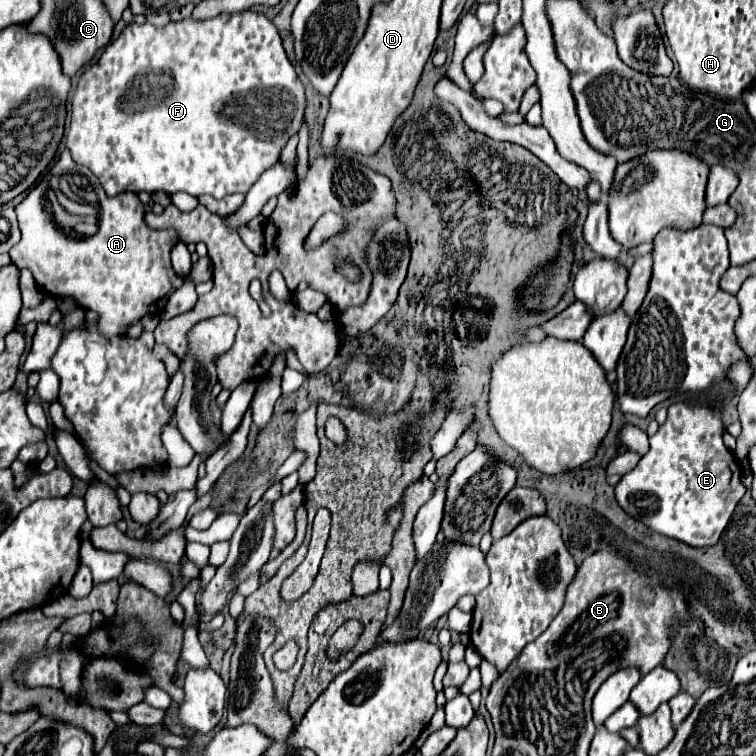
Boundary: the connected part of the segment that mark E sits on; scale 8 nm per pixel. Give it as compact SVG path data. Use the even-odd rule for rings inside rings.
M724 397L718 405L682 401L668 407L666 423L650 437L650 451L614 489L618 505L628 515L652 531L690 547L718 543L738 501L746 493L740 483L740 465L722 441L722 407L728 399Z

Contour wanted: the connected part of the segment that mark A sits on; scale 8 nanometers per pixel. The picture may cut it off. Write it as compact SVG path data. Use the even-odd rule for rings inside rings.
M68 149L62 151L48 175L16 207L16 215L22 239L10 249L12 263L18 269L30 269L46 295L52 295L54 299L70 297L82 309L96 311L100 317L102 335L122 335L130 323L142 319L148 313L160 313L168 297L184 283L184 277L176 273L172 275L170 263L170 251L180 241L178 231L150 229L144 223L144 205L136 195L124 193L108 197L98 179L86 167L80 169L72 161ZM72 169L90 179L100 203L98 233L84 239L64 237L44 207L50 179L66 175Z

